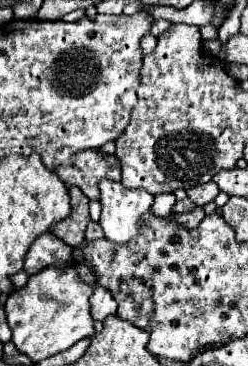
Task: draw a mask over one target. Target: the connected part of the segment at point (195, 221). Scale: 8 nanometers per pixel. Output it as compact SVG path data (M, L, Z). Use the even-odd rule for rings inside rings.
M195 208L193 212L187 212L187 214L173 214L173 220L175 220L177 224L181 224L183 228L193 230L193 228L199 226L199 222L201 222L203 216L205 216L203 208Z

